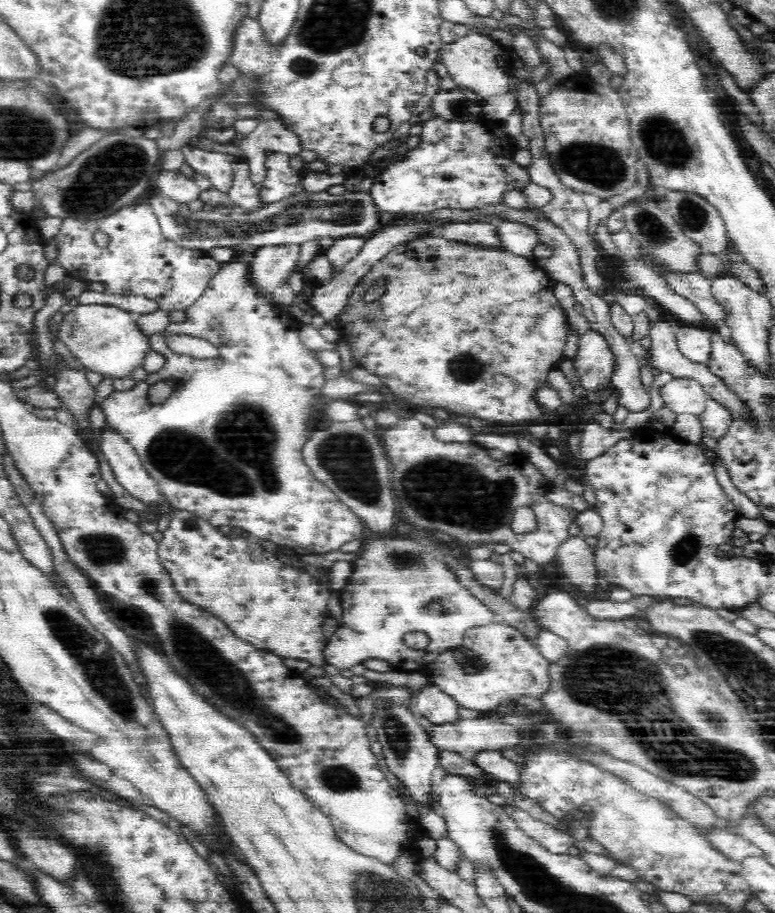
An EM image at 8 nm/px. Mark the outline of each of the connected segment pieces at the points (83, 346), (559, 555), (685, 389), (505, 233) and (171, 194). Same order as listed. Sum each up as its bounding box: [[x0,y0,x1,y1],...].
[[56,304,149,379],[555,535,599,594],[659,376,707,416],[494,220,540,257],[157,171,200,204]]

